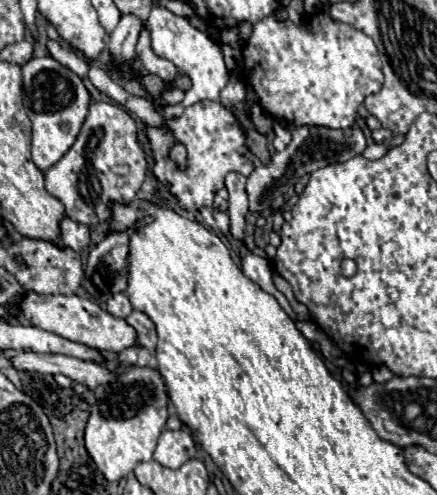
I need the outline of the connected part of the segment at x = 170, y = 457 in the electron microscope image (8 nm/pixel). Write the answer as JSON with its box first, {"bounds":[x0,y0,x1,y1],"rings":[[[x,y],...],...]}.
{"bounds":[154,429,196,469],"rings":[[[164,429],[158,439],[158,447],[154,451],[154,459],[170,469],[178,469],[194,455],[196,455],[196,445],[186,429],[178,429],[178,431]]]}

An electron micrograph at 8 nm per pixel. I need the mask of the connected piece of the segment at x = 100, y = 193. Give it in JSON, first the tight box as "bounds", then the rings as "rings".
{"bounds":[44,101,148,225],"rings":[[[98,101],[90,105],[76,143],[56,165],[52,165],[44,173],[44,179],[46,179],[48,193],[58,197],[66,205],[66,217],[84,225],[98,225],[112,219],[112,203],[130,203],[136,197],[138,189],[146,179],[146,173],[148,173],[148,159],[138,141],[136,121],[118,105]]]}

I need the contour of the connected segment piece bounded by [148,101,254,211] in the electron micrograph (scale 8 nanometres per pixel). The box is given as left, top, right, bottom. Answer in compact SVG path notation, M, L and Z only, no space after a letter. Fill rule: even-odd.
M200 101L192 107L186 107L180 119L166 121L168 133L162 129L148 129L148 139L154 151L154 175L162 183L170 183L170 191L178 197L180 205L188 211L212 205L214 193L224 187L224 177L230 171L236 171L246 177L252 173L254 165L246 157L248 149L244 147L244 131L236 125L234 115L218 101ZM174 141L180 141L188 149L188 169L182 173L168 159L168 149Z

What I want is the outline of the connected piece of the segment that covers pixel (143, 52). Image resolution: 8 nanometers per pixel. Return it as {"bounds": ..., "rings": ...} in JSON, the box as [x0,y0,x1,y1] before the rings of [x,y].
{"bounds":[136,29,176,81],"rings":[[[142,29],[140,33],[140,39],[138,39],[138,47],[136,47],[136,55],[140,57],[142,65],[146,67],[146,71],[150,71],[152,75],[158,75],[160,79],[164,81],[172,81],[176,77],[176,67],[166,61],[166,59],[160,59],[152,53],[152,47],[150,47],[150,35],[146,29]]]}

